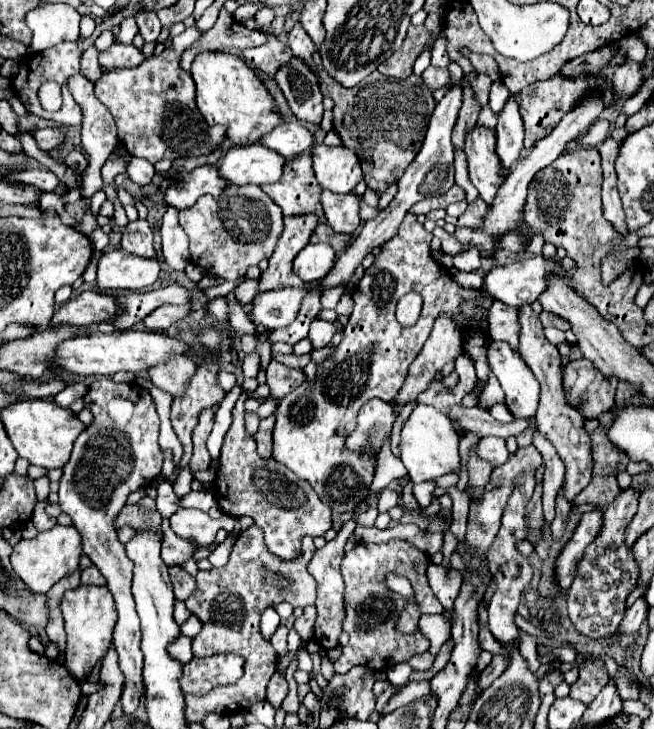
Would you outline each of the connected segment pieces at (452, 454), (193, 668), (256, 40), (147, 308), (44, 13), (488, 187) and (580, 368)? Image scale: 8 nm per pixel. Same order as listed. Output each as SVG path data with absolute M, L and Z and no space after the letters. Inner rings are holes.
M417 403L405 421L401 429L401 441L399 441L399 453L401 461L407 467L411 481L421 483L433 477L441 477L451 471L459 471L459 435L455 433L451 421L447 415L437 411L431 405Z
M213 655L203 659L193 657L187 665L183 665L183 693L207 695L213 687L235 683L243 675L243 667L245 659L237 655Z
M221 9L217 23L199 41L195 41L189 49L183 51L179 65L181 65L183 71L189 71L193 59L199 53L223 51L223 49L227 49L227 51L231 51L231 49L245 51L249 47L259 47L265 41L267 41L265 31L247 29L243 23L239 23L239 27L237 27L237 21L225 9Z
M169 285L169 287L145 291L145 293L117 295L117 299L123 305L123 313L111 323L117 325L119 329L129 329L135 323L143 321L143 317L147 317L153 309L157 309L161 305L169 305L169 303L171 305L185 305L189 301L189 295L179 285Z
M67 3L41 5L27 13L27 25L33 31L31 51L45 51L61 41L79 39L81 13Z
M475 127L465 139L465 155L469 163L469 179L479 191L479 197L491 205L505 175L499 171L499 155L495 155L495 131Z
M588 359L569 361L563 368L565 399L577 407L583 419L599 417L615 403L617 379L605 379Z

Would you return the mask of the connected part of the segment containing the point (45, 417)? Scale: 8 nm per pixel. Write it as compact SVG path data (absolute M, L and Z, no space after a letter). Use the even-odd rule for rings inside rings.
M23 399L13 403L1 411L1 421L19 457L25 457L29 463L41 465L45 469L63 467L71 455L75 439L85 429L71 409L63 409L57 403L45 399Z

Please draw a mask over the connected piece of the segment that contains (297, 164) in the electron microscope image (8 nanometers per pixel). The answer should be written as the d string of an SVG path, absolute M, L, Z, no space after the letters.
M299 155L293 161L287 161L283 177L273 185L263 185L261 189L283 209L283 215L315 213L321 221L325 221L321 187L313 177L311 155Z

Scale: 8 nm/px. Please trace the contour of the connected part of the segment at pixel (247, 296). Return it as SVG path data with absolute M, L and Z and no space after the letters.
M257 277L257 279L245 279L245 281L235 289L235 295L239 295L239 303L241 303L241 305L243 305L243 303L249 305L251 299L257 295L259 279L261 279L261 277Z

